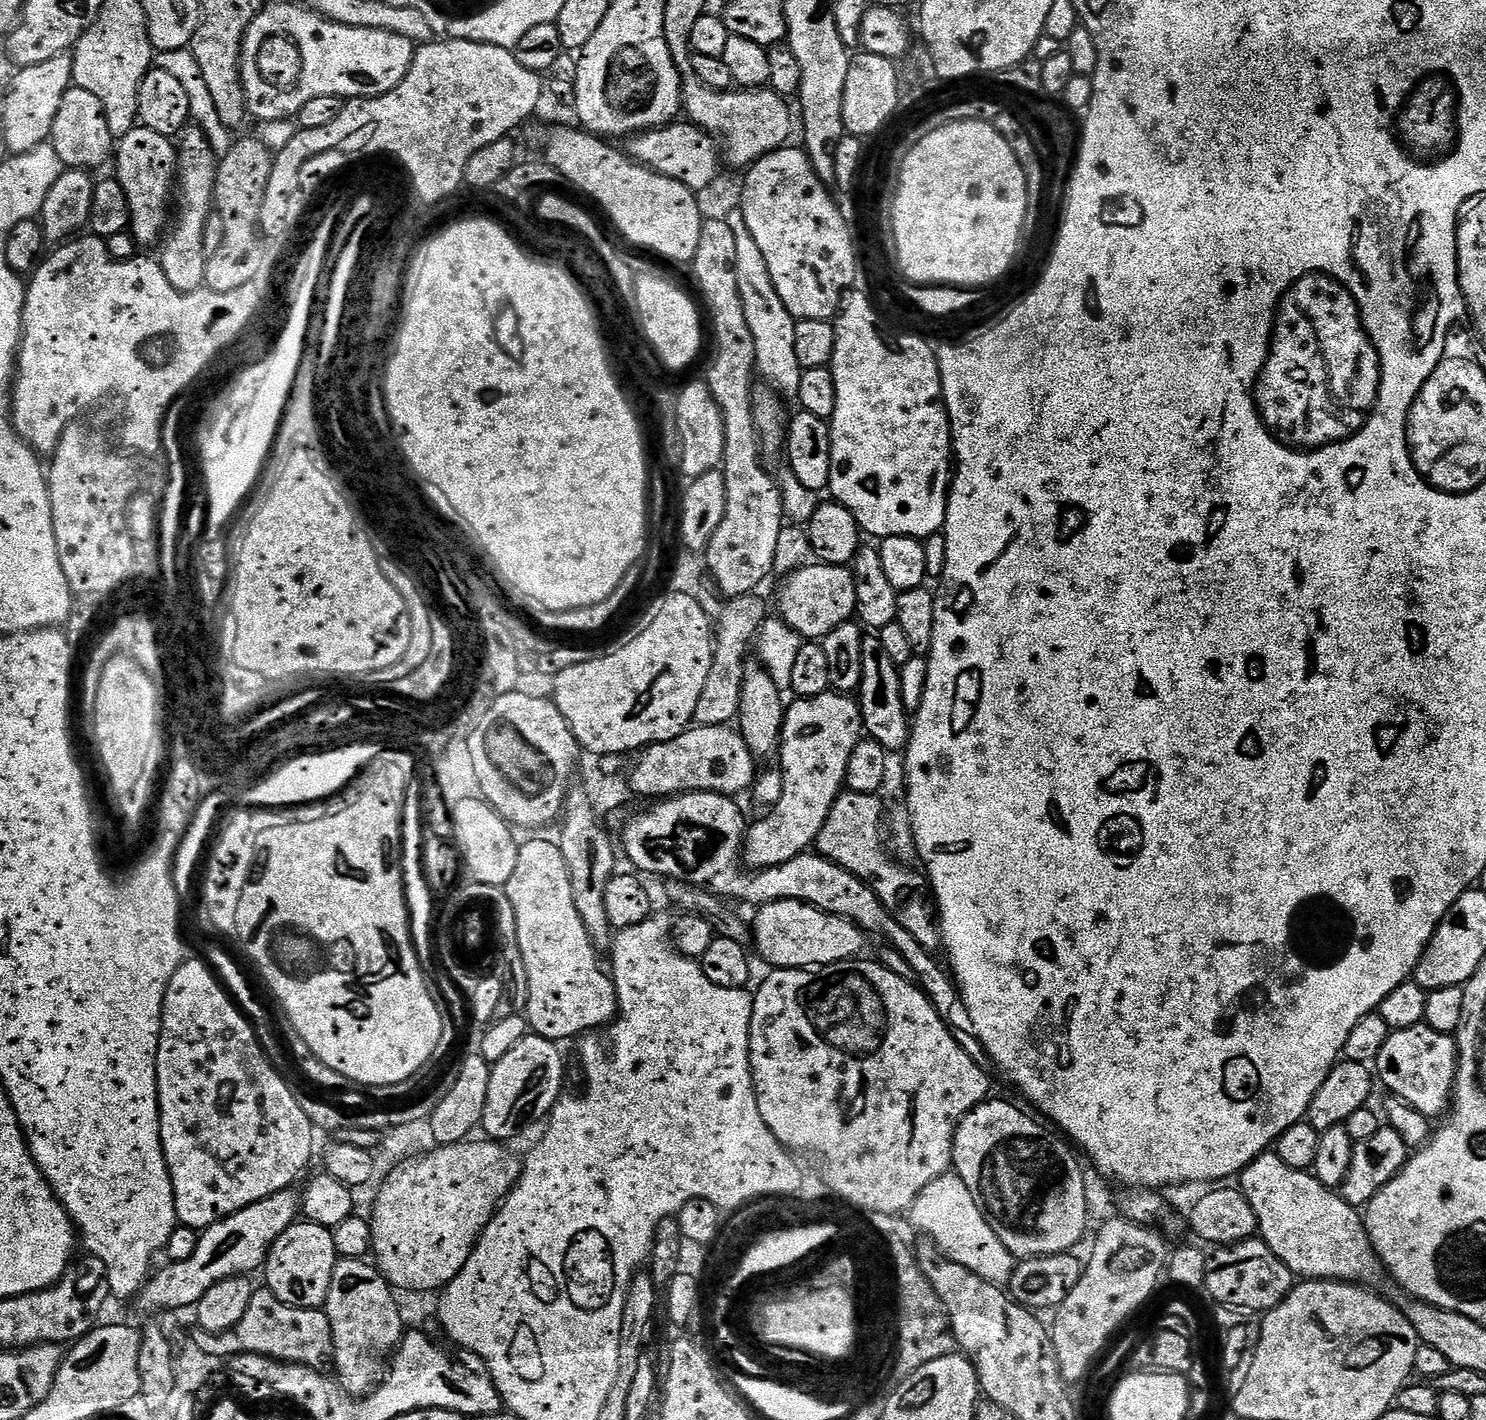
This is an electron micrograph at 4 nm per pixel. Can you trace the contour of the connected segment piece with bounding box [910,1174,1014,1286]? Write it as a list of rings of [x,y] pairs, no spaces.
[[[949,1174],[930,1182],[926,1190],[918,1196],[910,1209],[910,1217],[924,1231],[923,1235],[931,1240],[945,1256],[949,1256],[958,1266],[966,1266],[974,1274],[984,1280],[1001,1286],[1007,1285],[1014,1269],[1014,1258],[1010,1250],[994,1234],[990,1222],[982,1214],[978,1202],[974,1202],[974,1194],[970,1194],[970,1186],[962,1182],[962,1178]]]

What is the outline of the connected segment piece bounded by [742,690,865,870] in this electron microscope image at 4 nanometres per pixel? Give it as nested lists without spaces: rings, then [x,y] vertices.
[[[831,690],[817,696],[796,698],[787,705],[784,713],[784,725],[780,735],[778,757],[784,767],[784,781],[781,782],[780,801],[757,822],[747,829],[744,838],[742,860],[749,869],[759,870],[782,866],[794,858],[805,855],[815,845],[822,826],[834,806],[834,802],[845,791],[848,778],[848,767],[852,755],[856,753],[864,731],[864,715],[860,705],[851,695]]]

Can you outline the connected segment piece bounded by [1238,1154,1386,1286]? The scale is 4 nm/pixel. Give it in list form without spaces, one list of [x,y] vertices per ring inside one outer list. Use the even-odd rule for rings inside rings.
[[[1265,1154],[1252,1161],[1239,1173],[1239,1191],[1250,1202],[1258,1221],[1258,1236],[1280,1261],[1304,1280],[1342,1280],[1361,1286],[1376,1286],[1386,1280],[1384,1261],[1372,1245],[1364,1225],[1364,1217],[1344,1201],[1339,1191],[1318,1182],[1311,1171],[1291,1168],[1275,1154]]]

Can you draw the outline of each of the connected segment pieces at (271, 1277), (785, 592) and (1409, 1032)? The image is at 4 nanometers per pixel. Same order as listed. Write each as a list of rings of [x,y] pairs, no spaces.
[[[297,1222],[279,1236],[268,1251],[264,1262],[263,1283],[290,1306],[323,1309],[328,1303],[328,1291],[337,1262],[336,1247],[331,1231],[317,1224]]]
[[[809,562],[798,571],[789,572],[781,584],[784,585],[780,588],[779,615],[805,641],[823,641],[830,630],[849,623],[856,616],[856,580],[851,567]]]
[[[1423,1023],[1389,1034],[1386,1046],[1382,1046],[1374,1062],[1374,1072],[1379,1083],[1381,1080],[1395,1099],[1404,1100],[1426,1117],[1437,1118],[1449,1111],[1457,1063],[1458,1045],[1455,1039],[1447,1032],[1439,1032]]]

